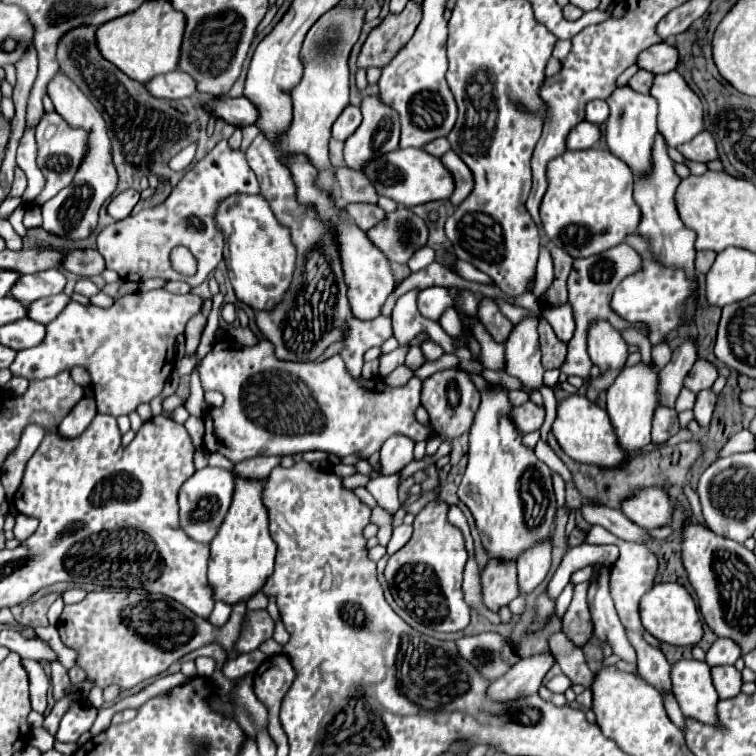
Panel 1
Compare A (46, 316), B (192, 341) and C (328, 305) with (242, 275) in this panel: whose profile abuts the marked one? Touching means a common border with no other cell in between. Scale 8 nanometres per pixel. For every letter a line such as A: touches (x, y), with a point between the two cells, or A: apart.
A: apart
B: apart
C: touches (293, 245)

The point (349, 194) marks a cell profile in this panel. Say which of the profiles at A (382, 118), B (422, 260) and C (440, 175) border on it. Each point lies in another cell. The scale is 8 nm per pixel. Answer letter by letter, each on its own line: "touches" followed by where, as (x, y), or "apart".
A: touches (353, 169)
B: apart
C: touches (371, 183)

